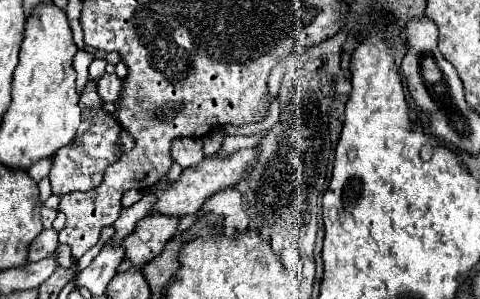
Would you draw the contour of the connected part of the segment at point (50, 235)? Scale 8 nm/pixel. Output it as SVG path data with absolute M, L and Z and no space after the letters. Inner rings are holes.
M49 228L49 230L43 230L31 244L31 250L29 250L29 260L31 262L37 262L41 258L47 258L55 252L57 248L57 230L55 228Z

